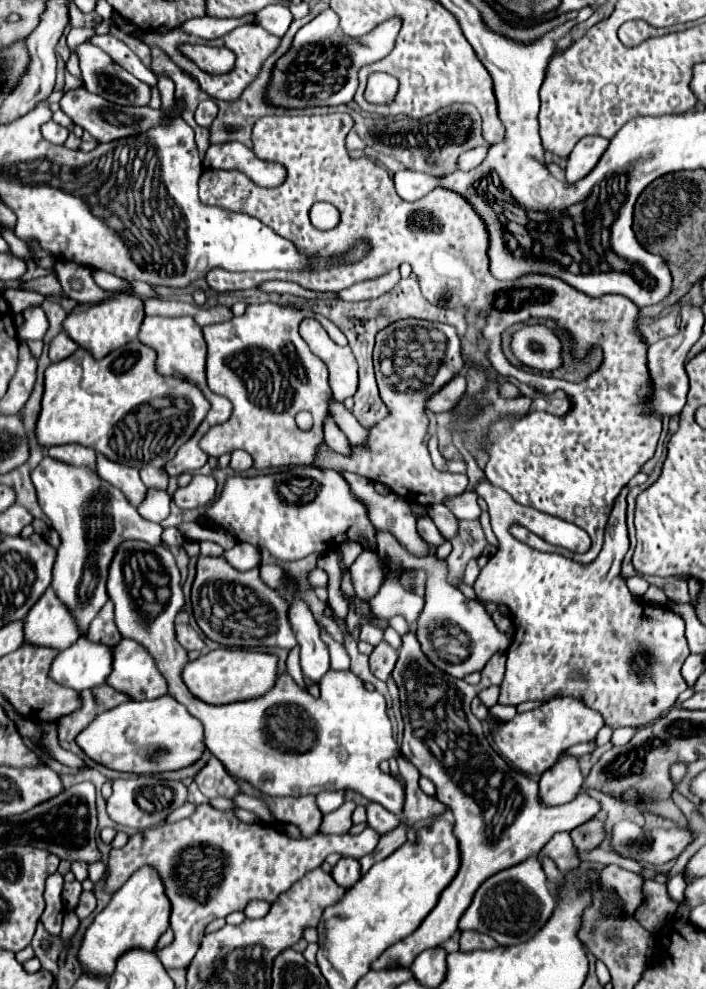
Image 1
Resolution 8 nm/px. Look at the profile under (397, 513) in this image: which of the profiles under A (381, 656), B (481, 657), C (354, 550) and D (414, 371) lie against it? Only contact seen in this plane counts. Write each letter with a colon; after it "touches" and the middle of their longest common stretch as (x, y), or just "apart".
A: apart
B: touches (390, 533)
C: apart
D: touches (359, 475)

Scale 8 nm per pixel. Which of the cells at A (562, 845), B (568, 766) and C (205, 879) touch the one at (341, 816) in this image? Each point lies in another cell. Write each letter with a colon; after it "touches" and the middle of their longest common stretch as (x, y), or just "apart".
A: apart
B: apart
C: touches (332, 834)

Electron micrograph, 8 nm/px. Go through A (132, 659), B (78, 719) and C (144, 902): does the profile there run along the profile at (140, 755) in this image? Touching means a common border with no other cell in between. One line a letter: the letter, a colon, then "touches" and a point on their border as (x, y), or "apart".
A: touches (148, 698)
B: touches (85, 727)
C: apart

